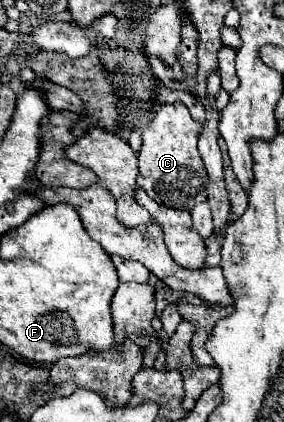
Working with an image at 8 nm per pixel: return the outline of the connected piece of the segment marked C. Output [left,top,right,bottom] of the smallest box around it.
[137,101,207,211]

